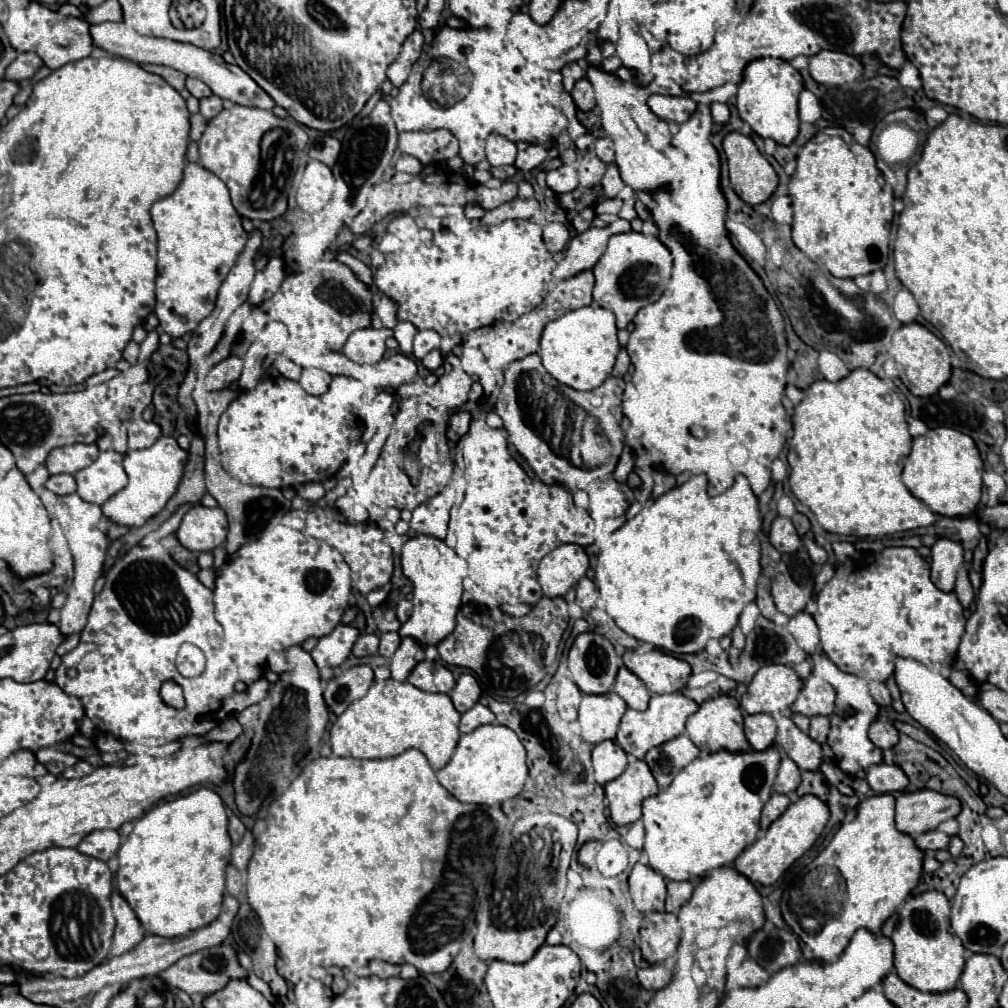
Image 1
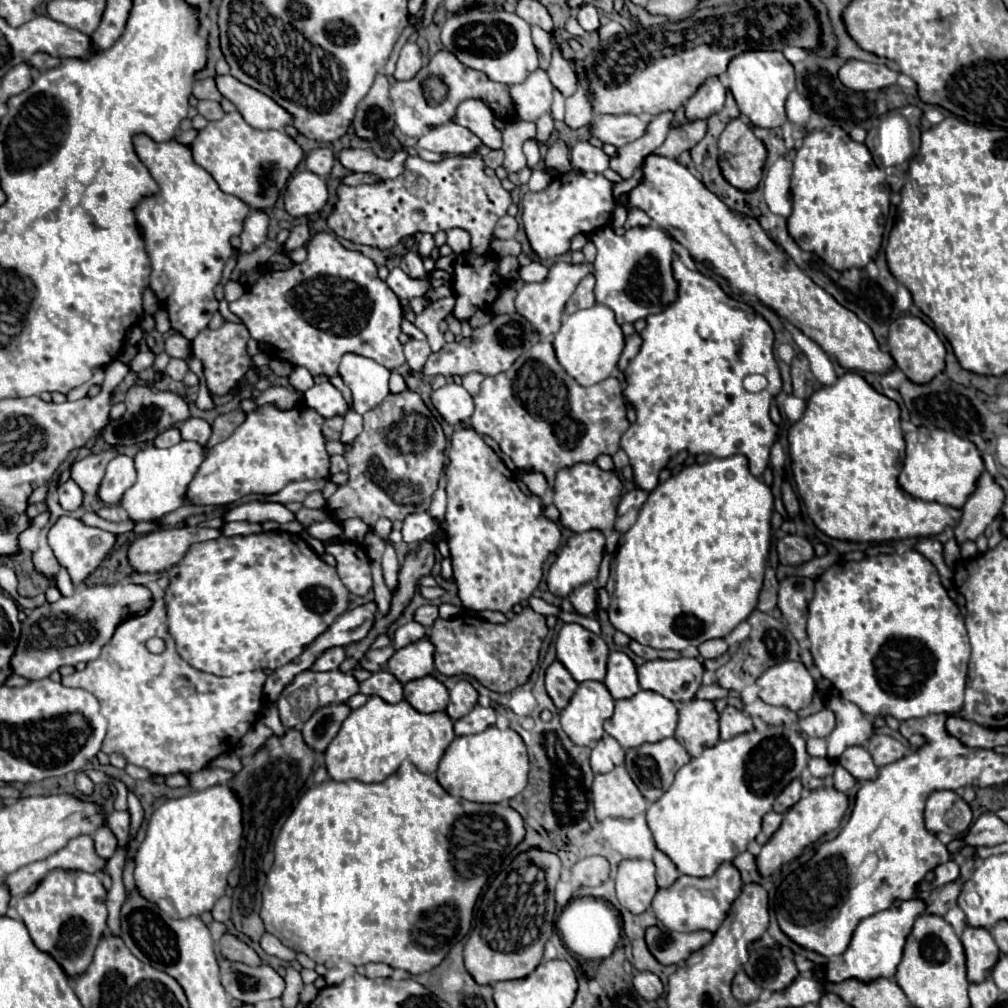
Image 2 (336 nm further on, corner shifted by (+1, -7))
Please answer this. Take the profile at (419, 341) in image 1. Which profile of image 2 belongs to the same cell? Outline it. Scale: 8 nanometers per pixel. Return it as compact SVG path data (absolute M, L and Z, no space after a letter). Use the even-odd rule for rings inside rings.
M410 338L406 344L404 344L404 356L406 356L406 362L410 366L412 372L420 372L424 362L428 360L430 356L430 346L426 340L414 340Z

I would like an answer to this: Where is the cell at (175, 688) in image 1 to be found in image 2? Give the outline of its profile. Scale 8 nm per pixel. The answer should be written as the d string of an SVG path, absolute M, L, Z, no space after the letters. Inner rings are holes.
M260 532L260 534L250 534L250 536L220 536L216 540L208 540L208 542L200 542L200 544L192 544L190 550L186 552L186 556L168 570L168 578L170 584L166 588L166 608L168 608L168 630L176 640L176 650L178 654L196 670L200 672L208 672L208 674L216 674L216 676L232 676L232 674L240 674L246 670L262 670L265 674L266 668L276 670L288 662L292 662L294 658L298 658L304 648L316 640L322 632L328 630L328 626L348 610L348 588L342 584L336 568L328 566L310 546L308 542L298 536L298 534L288 534L288 532Z

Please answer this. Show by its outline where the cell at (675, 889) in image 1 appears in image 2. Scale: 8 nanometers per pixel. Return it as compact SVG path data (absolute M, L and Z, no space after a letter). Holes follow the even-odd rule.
M654 850L654 864L656 864L656 882L660 888L668 888L680 876L676 864L660 850Z

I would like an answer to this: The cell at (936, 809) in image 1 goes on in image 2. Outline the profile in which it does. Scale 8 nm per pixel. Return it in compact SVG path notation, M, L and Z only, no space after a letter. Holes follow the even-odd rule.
M938 790L932 792L926 802L924 820L930 832L944 832L950 836L958 836L970 828L972 810L970 804L964 802L956 792Z

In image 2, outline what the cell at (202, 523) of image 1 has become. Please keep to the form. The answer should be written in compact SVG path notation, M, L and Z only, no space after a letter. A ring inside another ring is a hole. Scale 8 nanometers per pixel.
M200 526L160 528L136 538L130 544L128 562L136 572L164 572L178 564L192 544L218 536L220 530Z

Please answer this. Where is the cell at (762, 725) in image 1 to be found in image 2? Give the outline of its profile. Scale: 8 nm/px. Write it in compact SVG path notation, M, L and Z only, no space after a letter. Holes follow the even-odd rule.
M726 706L726 708L720 712L720 738L722 738L722 740L734 738L736 734L748 732L748 730L752 730L752 728L754 728L752 718L750 718L748 714L744 714L742 710L732 708L732 706Z

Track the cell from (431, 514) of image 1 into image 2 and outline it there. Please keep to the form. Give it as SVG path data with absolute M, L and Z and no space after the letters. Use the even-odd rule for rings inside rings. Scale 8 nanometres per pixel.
M426 512L408 514L408 518L404 518L402 536L404 536L406 544L418 544L418 542L426 540L432 532L434 532L434 522Z

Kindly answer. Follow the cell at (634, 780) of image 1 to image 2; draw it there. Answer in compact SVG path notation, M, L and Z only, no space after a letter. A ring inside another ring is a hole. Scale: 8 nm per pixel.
M616 766L606 774L596 774L592 782L592 800L596 818L634 818L648 808L624 766Z

